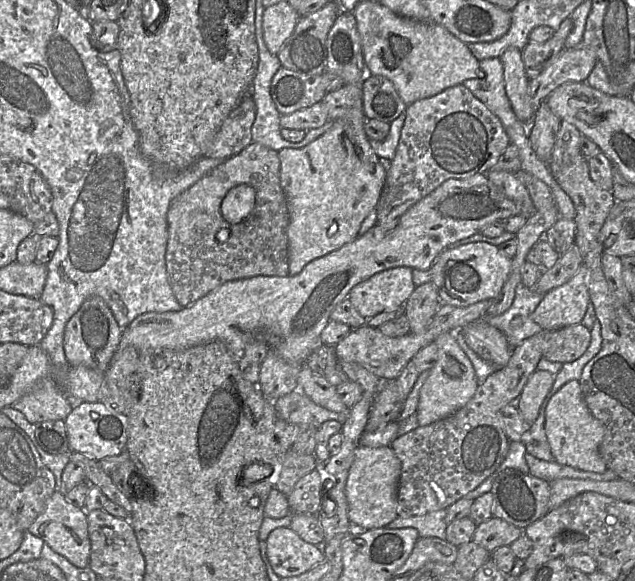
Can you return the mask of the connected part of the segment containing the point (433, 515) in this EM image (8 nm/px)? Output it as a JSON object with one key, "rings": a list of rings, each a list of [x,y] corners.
{"rings":[[[440,509],[421,516],[398,517],[386,527],[389,529],[414,528],[420,538],[437,537],[446,540],[447,509]]]}

